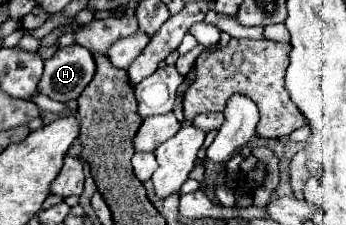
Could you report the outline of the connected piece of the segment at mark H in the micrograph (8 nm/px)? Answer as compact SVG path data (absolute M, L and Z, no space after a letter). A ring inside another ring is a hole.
M72 44L60 48L52 58L44 60L40 92L66 104L70 112L76 112L76 98L80 96L80 90L84 90L94 78L94 72L94 58L84 46Z

